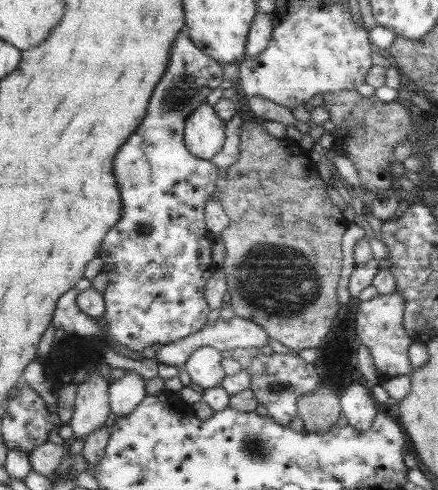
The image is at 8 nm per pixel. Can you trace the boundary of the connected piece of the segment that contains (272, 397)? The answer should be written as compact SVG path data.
M238 348L231 350L231 357L237 359L249 375L249 388L257 403L264 406L270 419L288 426L292 417L298 414L298 399L301 395L311 394L319 385L319 377L312 363L306 363L300 356L289 353L270 353L264 355L258 348Z

